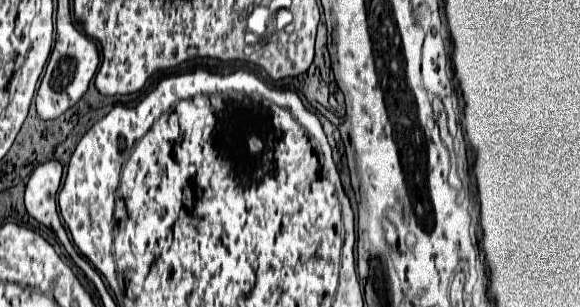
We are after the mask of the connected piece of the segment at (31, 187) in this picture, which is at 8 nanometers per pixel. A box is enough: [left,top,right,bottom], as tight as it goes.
[24,161,100,275]

